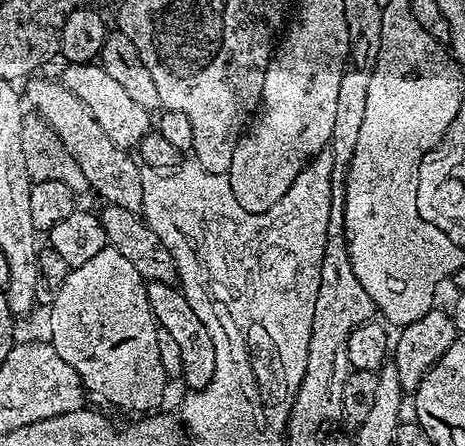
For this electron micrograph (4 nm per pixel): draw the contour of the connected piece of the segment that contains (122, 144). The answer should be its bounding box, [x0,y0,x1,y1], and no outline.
[59,62,151,150]

